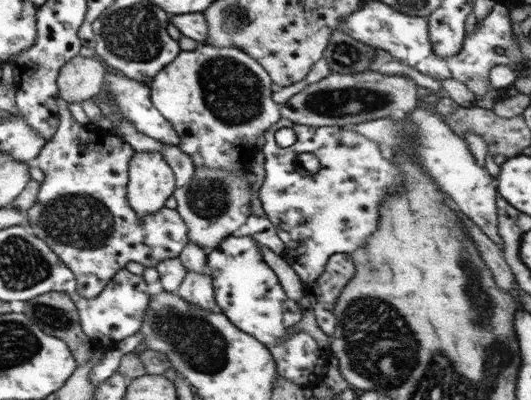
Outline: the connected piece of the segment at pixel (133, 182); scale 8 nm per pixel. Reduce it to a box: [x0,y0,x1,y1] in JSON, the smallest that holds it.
[127,151,175,217]

